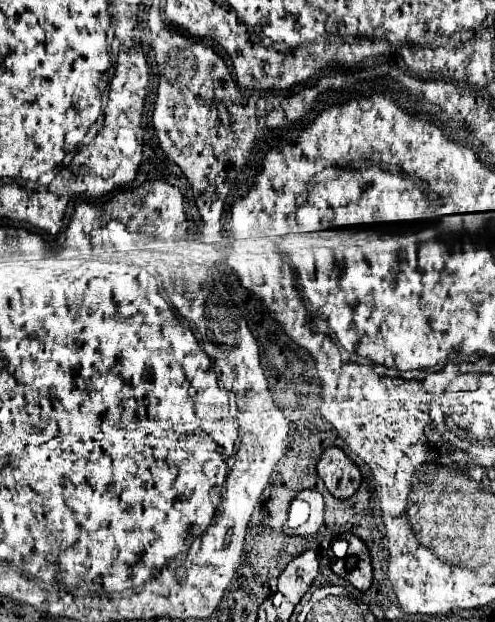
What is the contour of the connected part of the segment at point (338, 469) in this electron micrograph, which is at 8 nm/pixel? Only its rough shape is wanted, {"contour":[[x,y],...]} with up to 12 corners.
{"contour":[[326,448],[316,472],[334,498],[350,498],[362,480],[340,448]]}

